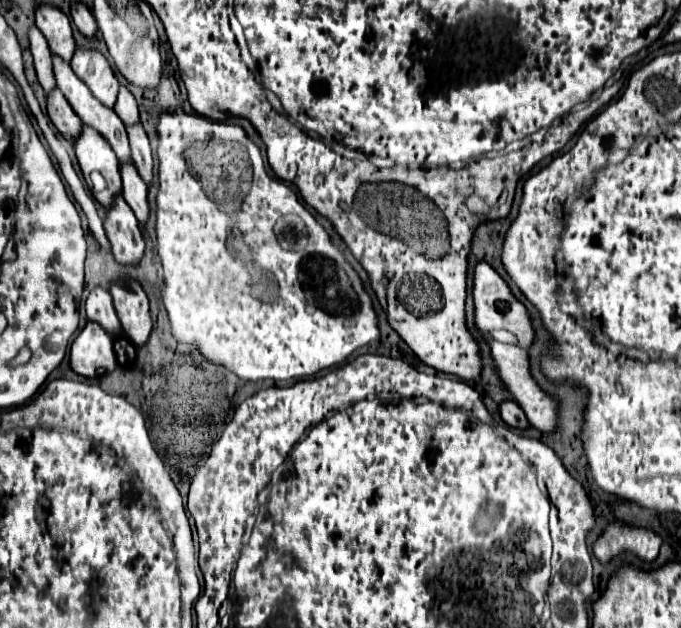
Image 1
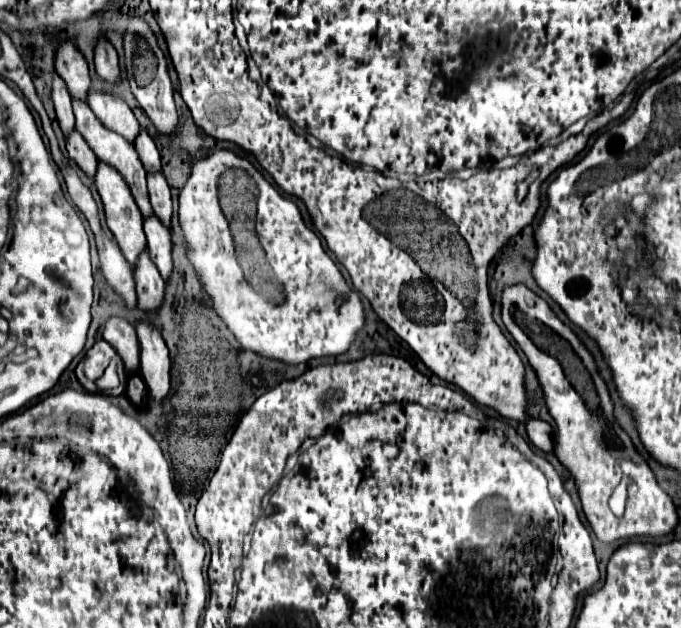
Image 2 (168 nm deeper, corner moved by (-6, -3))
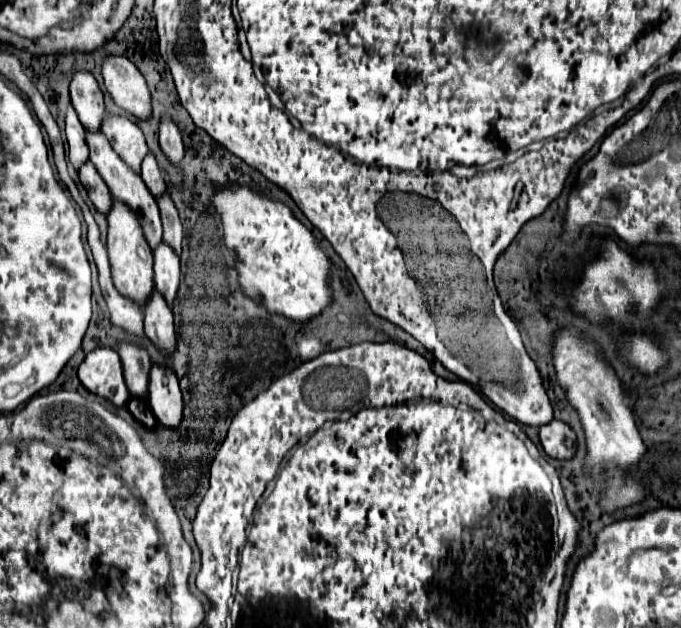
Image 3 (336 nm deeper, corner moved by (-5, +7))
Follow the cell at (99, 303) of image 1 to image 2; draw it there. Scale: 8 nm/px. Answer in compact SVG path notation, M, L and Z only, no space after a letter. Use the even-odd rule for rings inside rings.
M110 318L104 328L104 340L118 352L128 374L138 372L140 350L138 350L138 336L132 324L128 324L122 318Z

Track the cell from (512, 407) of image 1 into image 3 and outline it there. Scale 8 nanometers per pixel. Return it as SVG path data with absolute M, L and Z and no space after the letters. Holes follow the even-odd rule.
M551 420L549 424L539 426L539 440L551 458L567 460L575 454L575 434L561 420Z

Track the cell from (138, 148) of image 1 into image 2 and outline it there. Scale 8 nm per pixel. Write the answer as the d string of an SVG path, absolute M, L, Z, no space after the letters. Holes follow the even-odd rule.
M150 174L148 176L148 194L150 194L150 202L154 208L154 214L158 216L158 220L170 228L170 220L172 220L172 192L168 182L164 180L164 174Z

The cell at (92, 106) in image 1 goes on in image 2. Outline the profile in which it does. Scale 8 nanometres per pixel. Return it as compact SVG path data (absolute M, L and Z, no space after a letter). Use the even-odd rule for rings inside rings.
M72 102L72 104L74 104L74 114L76 114L76 130L82 134L82 138L90 146L90 150L94 150L94 154L100 162L108 162L108 166L114 166L114 170L118 170L118 174L122 174L122 178L126 178L126 184L130 186L130 192L132 192L142 216L154 214L150 200L148 200L148 190L146 190L146 170L144 170L134 146L130 142L126 142L122 136L118 136L116 132L102 126L102 122L98 122L98 118L94 116L94 112L90 110L90 106L86 102Z

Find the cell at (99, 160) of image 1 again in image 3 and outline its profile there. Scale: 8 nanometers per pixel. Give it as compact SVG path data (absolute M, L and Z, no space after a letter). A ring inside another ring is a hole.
M113 198L113 206L107 214L109 222L109 234L107 234L107 250L109 250L109 262L111 262L111 274L117 290L121 294L133 298L139 306L143 306L145 296L149 296L149 288L153 288L153 254L145 240L145 234L141 230L141 220L125 202Z

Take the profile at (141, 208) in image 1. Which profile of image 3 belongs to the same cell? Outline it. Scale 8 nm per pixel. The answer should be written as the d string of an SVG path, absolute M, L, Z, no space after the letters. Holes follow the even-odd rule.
M161 240L159 246L153 250L153 262L155 262L155 288L165 296L167 304L173 304L173 298L179 288L179 256L177 252Z

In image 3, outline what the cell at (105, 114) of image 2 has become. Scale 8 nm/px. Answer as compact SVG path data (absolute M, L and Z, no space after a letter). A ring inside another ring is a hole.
M105 112L101 132L109 138L117 154L121 154L121 158L125 158L129 166L141 168L141 156L145 156L147 144L141 128L135 122L131 122L121 114Z

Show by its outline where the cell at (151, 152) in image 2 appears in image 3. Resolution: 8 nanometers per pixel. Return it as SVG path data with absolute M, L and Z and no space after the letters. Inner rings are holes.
M149 152L141 162L141 178L145 180L145 184L153 192L153 196L157 196L165 190L165 180L161 176L161 170L159 170L159 164L157 164L153 152Z

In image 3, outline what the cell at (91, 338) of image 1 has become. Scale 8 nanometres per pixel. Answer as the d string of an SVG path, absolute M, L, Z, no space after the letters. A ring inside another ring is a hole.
M109 346L95 348L85 356L79 366L79 380L89 392L111 400L115 406L127 404L131 396L123 380L119 354Z

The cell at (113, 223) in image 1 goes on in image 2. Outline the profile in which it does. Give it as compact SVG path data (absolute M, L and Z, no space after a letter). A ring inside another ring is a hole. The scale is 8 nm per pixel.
M144 252L134 270L136 280L136 292L138 292L138 306L144 312L156 312L164 304L164 282L160 272L154 268L148 252Z

